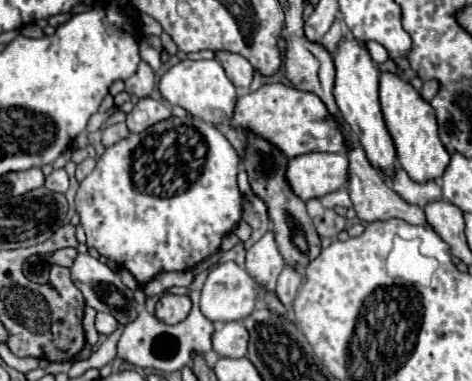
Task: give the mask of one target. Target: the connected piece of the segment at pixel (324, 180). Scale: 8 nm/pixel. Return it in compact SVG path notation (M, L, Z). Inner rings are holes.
M304 153L288 161L286 181L302 201L324 197L346 185L348 157L342 153Z

